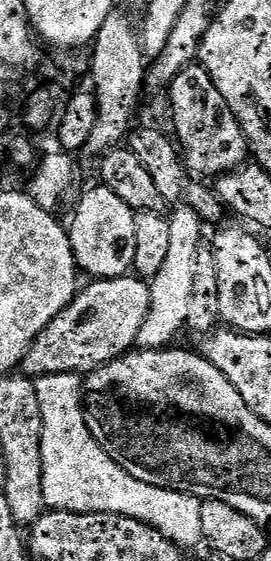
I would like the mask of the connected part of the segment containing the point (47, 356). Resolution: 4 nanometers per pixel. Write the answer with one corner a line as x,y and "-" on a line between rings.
126,273
121,278
97,278
77,293
74,301
34,339
22,359
23,373
35,380
48,374
87,375
113,362
136,346
136,336
150,306
151,285
139,276

